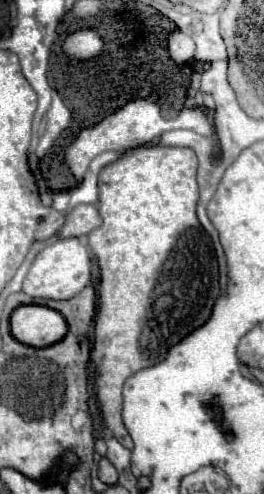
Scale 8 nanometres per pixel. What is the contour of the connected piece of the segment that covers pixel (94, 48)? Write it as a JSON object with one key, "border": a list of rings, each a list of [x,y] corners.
{"border":[[[81,29],[77,33],[71,33],[63,43],[63,51],[73,59],[91,59],[99,55],[101,49],[103,39],[93,29]]]}

